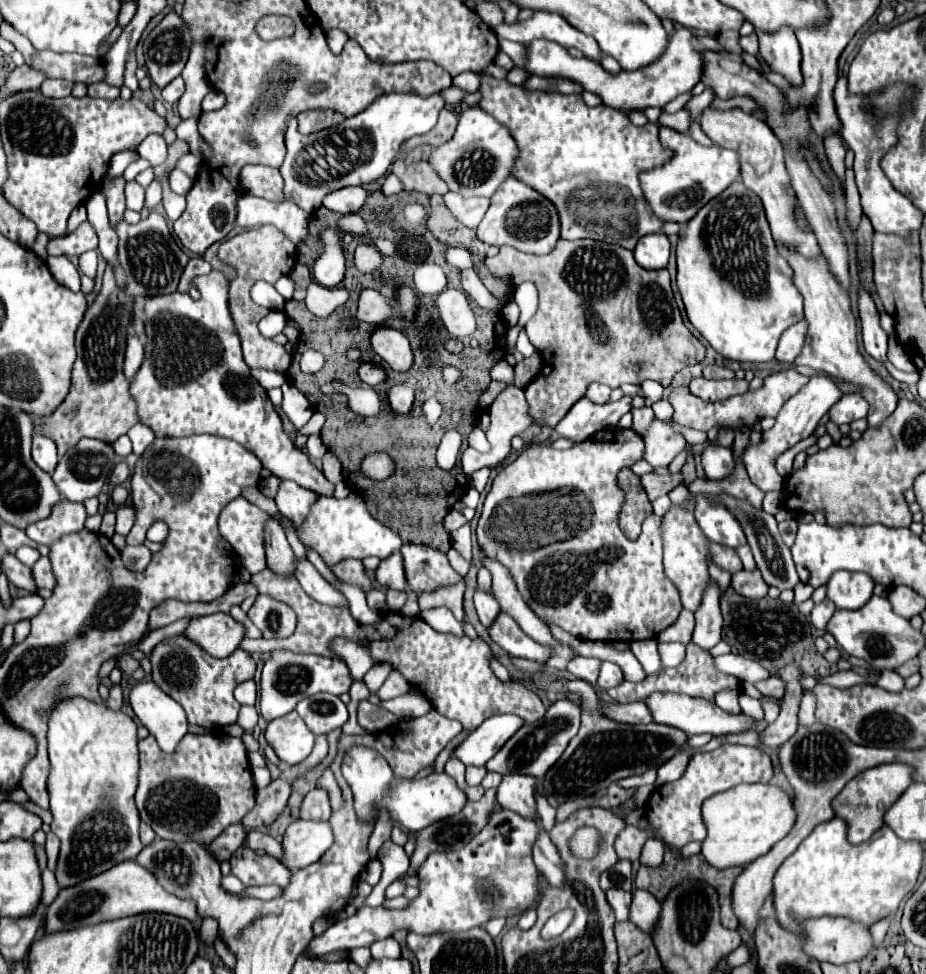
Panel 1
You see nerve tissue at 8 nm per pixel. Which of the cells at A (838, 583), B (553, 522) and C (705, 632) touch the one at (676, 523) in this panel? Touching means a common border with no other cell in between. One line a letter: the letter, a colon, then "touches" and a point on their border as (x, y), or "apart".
A: apart
B: touches (663, 569)
C: touches (703, 597)

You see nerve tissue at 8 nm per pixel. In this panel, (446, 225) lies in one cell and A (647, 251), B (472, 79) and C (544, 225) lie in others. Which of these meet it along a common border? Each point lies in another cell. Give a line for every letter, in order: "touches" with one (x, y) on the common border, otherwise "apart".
A: apart
B: apart
C: touches (477, 236)

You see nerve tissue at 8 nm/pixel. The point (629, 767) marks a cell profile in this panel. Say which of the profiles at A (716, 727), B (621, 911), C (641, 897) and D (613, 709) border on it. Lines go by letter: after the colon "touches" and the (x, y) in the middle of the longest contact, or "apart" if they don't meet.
A: touches (673, 726)
B: apart
C: apart
D: touches (622, 722)

